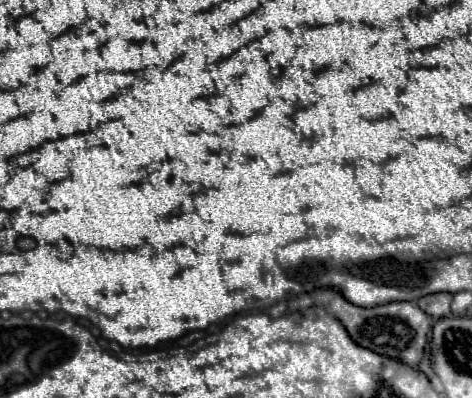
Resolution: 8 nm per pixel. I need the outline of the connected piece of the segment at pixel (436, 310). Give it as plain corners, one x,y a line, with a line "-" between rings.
439,292
439,294
429,294
425,298
419,298
417,304
421,306
421,310
425,310
429,316
433,318
443,318
443,316
451,316
451,300
453,294
449,292

